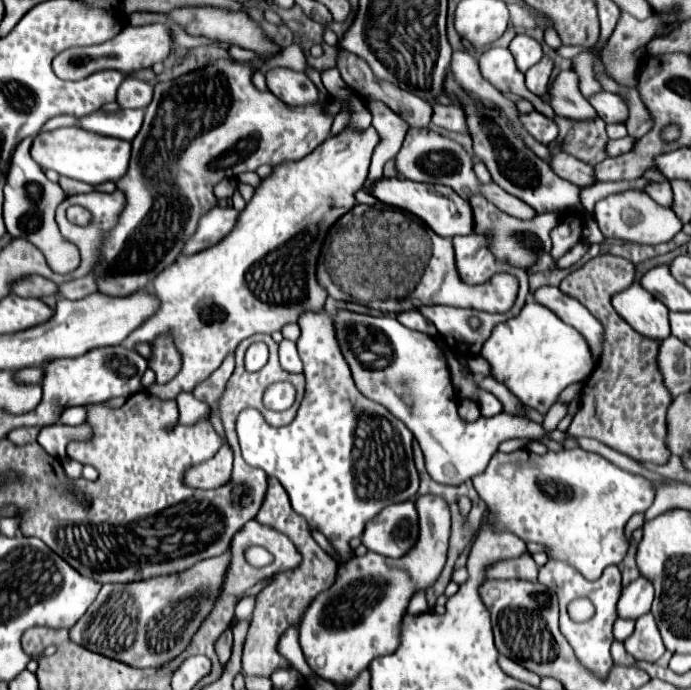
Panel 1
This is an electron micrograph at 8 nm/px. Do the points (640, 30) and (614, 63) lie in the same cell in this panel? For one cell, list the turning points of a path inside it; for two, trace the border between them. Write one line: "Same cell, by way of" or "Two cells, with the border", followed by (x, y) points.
Same cell, by way of (627, 46)

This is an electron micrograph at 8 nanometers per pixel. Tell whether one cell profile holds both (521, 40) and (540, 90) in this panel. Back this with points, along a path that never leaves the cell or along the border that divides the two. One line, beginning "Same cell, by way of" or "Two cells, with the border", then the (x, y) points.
Two cells, with the border (525, 74), (531, 67), (533, 67), (533, 65), (539, 63), (539, 61), (544, 56)

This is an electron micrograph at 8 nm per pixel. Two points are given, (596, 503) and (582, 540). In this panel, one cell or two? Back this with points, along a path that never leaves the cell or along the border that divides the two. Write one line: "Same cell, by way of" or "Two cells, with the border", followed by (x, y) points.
Same cell, by way of (579, 528)

